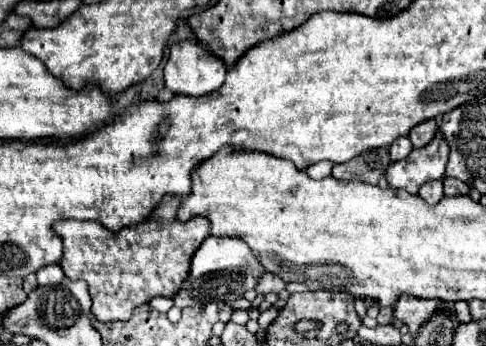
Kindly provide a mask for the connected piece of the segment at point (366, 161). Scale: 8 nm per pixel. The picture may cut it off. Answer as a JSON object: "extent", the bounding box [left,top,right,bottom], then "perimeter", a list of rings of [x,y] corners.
{"extent":[331,147,391,185],"perimeter":[[[383,147],[369,149],[357,157],[349,159],[347,163],[335,165],[331,175],[337,179],[355,179],[355,181],[367,181],[371,185],[377,185],[379,177],[385,175],[389,163],[391,163],[391,159],[389,159],[387,149],[383,149]]]}

